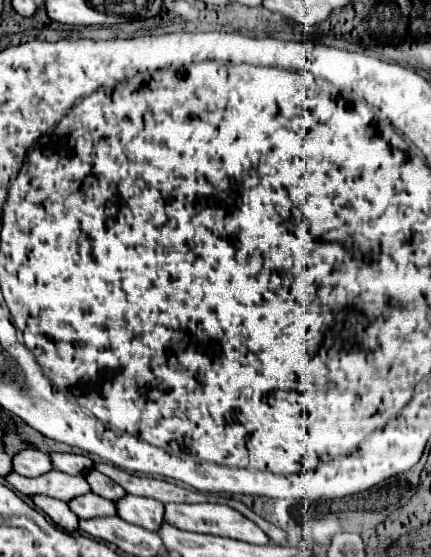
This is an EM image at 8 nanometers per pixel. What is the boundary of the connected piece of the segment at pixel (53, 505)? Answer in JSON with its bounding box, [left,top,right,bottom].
[31,496,79,532]

